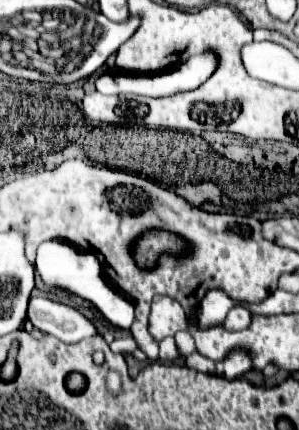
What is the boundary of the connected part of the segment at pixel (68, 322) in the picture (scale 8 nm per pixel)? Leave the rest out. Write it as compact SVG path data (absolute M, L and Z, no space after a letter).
M33 296L29 300L27 318L33 324L33 328L41 330L43 334L51 334L67 344L97 334L95 326L81 312L41 296Z

